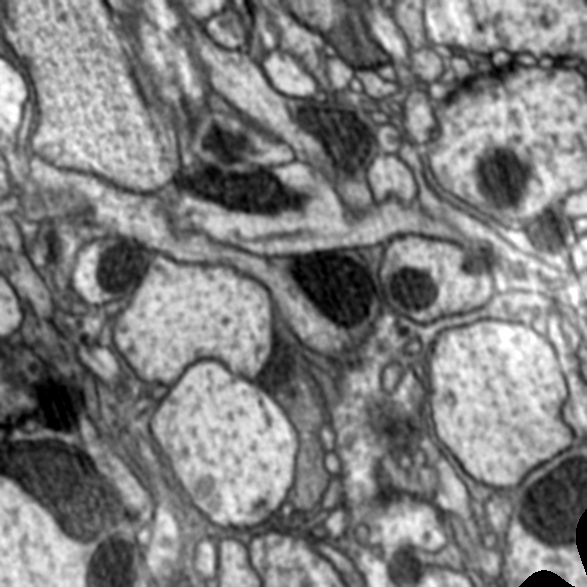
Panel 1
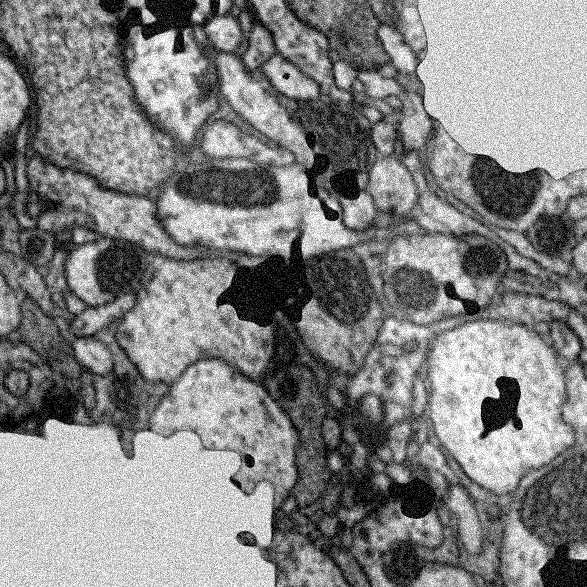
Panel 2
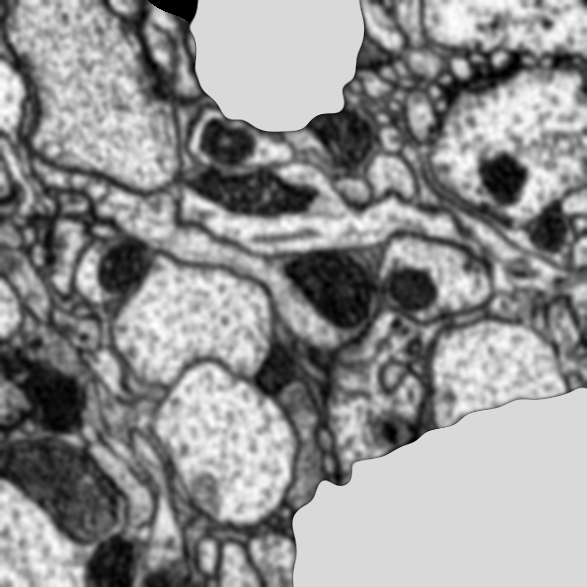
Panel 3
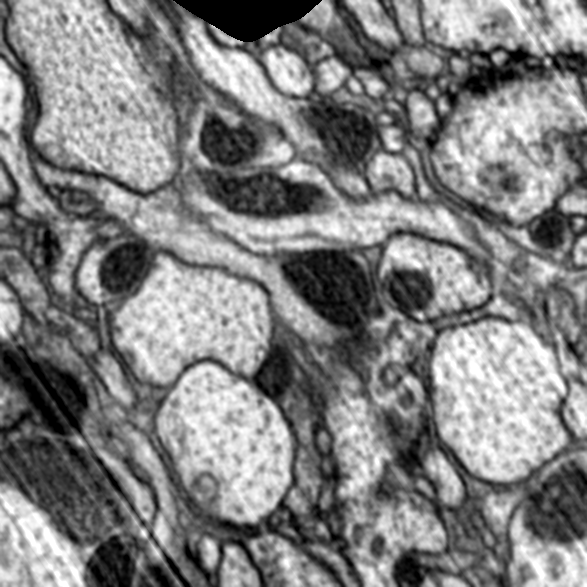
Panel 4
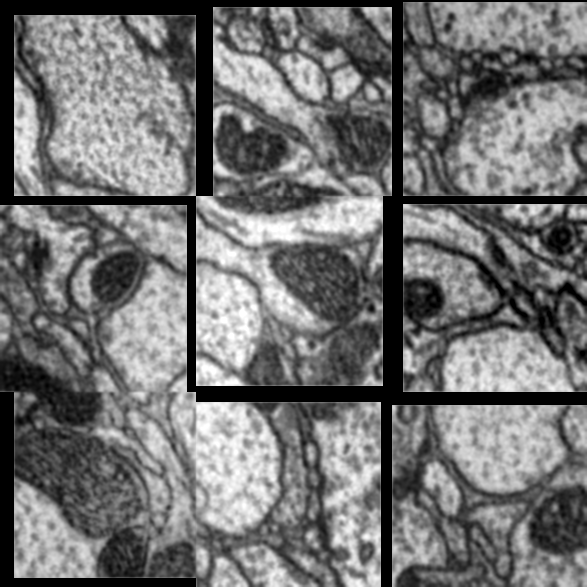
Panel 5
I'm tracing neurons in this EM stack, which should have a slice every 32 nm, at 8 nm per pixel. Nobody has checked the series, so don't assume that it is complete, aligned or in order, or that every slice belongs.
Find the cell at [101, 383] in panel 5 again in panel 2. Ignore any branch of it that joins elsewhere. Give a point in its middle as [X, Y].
[89, 352]

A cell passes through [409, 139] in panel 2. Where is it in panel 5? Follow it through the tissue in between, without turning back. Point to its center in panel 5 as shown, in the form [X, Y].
[436, 121]

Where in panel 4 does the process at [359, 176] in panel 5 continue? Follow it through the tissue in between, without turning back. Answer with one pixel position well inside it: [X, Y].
[352, 185]

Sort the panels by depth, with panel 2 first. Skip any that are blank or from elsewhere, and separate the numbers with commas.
2, 1, 3, 4, 5

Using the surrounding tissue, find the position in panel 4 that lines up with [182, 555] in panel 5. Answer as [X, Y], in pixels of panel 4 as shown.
[169, 564]

